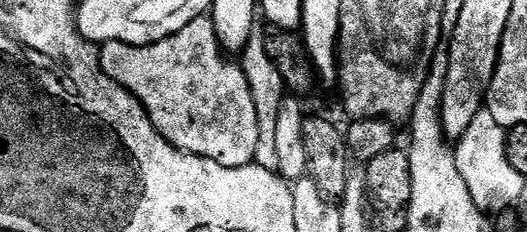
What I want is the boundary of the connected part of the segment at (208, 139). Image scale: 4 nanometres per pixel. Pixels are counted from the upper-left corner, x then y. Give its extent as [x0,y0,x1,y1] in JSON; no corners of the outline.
[100,16,260,169]

